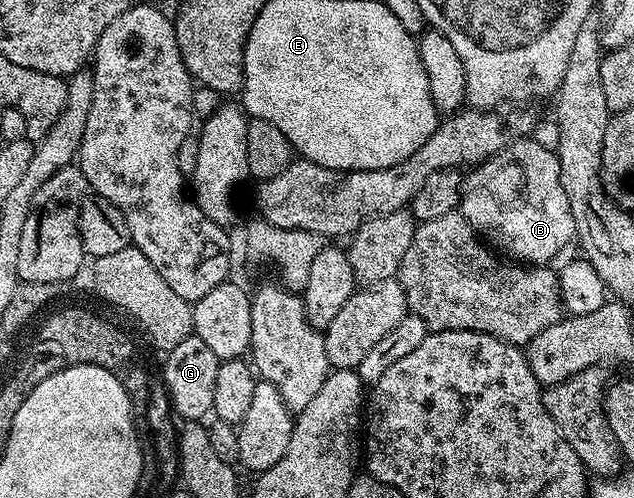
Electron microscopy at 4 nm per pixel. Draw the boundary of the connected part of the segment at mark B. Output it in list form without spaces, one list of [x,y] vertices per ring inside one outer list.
[[[525,137],[518,143],[510,142],[499,154],[470,170],[463,179],[459,210],[486,244],[492,245],[498,252],[506,251],[501,253],[525,265],[552,264],[552,259],[569,242],[572,244],[577,234],[575,217],[571,217],[571,205],[567,205],[567,193],[563,193],[563,185],[559,185],[557,156],[543,149],[543,145],[539,145],[532,137]]]

